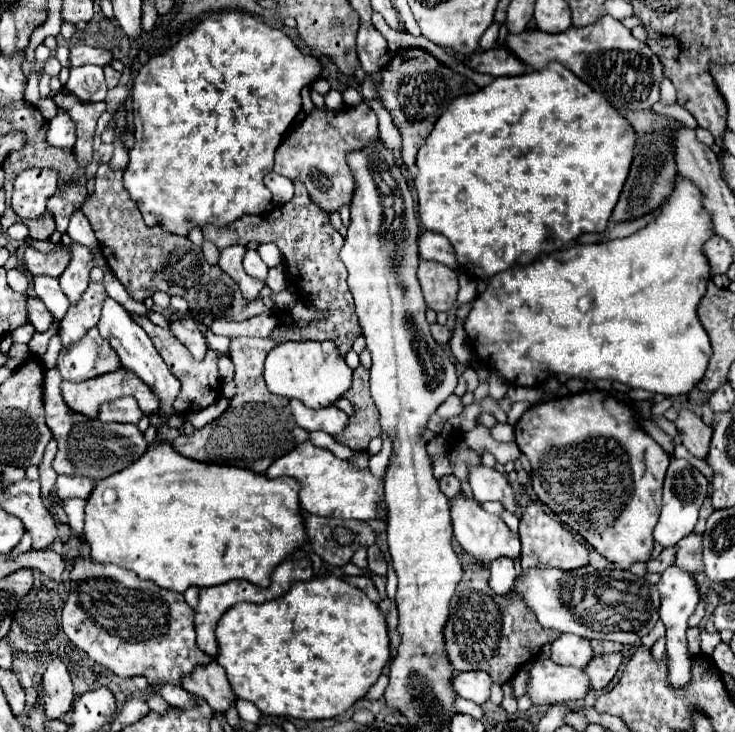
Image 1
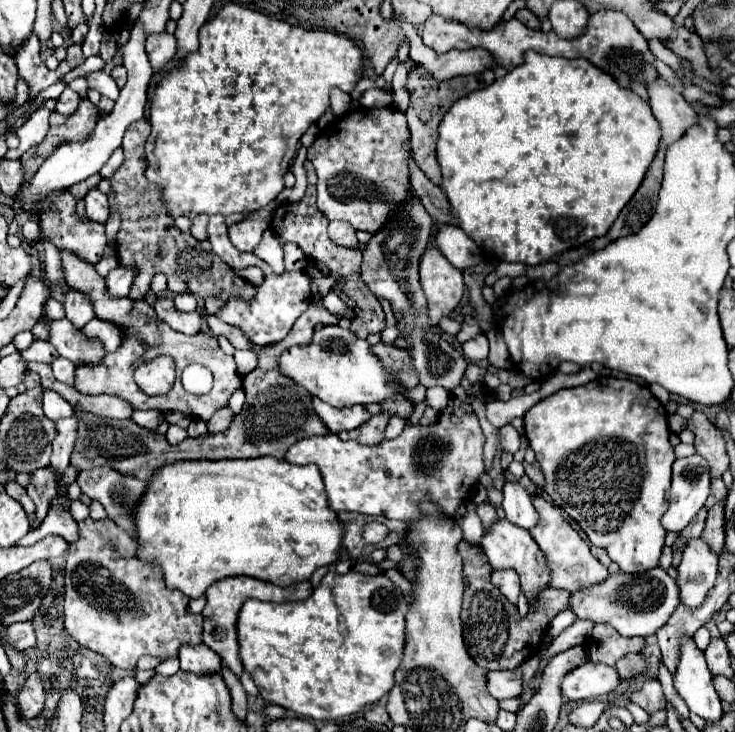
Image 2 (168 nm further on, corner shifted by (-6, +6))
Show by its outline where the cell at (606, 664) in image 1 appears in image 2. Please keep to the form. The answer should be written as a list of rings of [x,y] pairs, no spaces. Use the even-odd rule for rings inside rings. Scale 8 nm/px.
[[[628,653],[628,655],[626,655],[626,657],[622,657],[614,667],[616,667],[616,671],[618,671],[620,679],[628,679],[628,677],[632,677],[632,675],[636,675],[636,673],[644,671],[646,661],[644,661],[640,655]]]

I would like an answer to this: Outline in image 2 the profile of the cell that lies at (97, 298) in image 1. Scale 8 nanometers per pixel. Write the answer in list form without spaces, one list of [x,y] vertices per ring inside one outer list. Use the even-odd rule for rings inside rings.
[[[116,267],[104,277],[104,281],[106,281],[106,289],[112,297],[128,297],[130,285],[132,285],[132,269]]]

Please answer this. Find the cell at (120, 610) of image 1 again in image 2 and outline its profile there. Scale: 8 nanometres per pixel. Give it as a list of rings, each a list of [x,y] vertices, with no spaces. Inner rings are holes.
[[[84,519],[78,523],[80,537],[70,545],[66,563],[66,593],[64,593],[64,627],[68,635],[80,645],[104,655],[114,667],[134,669],[142,655],[152,657],[178,657],[182,645],[202,643],[202,615],[186,611],[188,597],[180,591],[166,589],[160,569],[144,565],[136,559],[136,541],[110,519]]]

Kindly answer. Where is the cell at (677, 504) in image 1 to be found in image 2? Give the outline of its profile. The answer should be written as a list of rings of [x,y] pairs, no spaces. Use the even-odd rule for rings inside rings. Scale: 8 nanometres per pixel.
[[[692,455],[676,459],[672,465],[670,507],[662,517],[666,531],[680,533],[704,507],[710,495],[710,469],[704,457]]]

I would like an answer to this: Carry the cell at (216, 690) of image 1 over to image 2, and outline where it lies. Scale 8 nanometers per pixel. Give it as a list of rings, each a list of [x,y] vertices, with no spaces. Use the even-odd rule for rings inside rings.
[[[204,643],[184,645],[184,649],[180,649],[180,669],[202,677],[202,675],[220,673],[222,663],[220,657],[212,649],[206,649]]]

